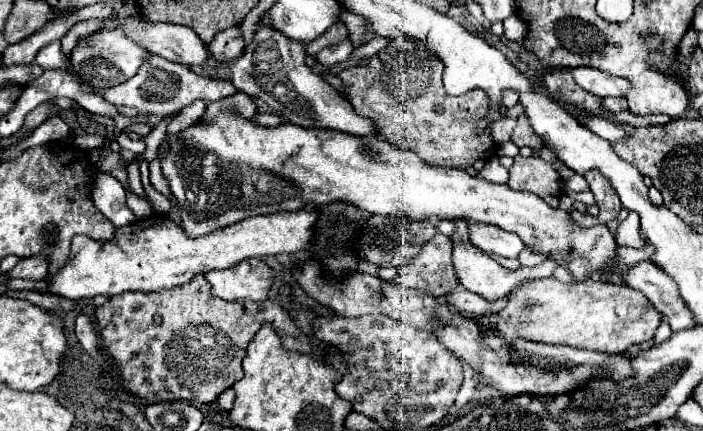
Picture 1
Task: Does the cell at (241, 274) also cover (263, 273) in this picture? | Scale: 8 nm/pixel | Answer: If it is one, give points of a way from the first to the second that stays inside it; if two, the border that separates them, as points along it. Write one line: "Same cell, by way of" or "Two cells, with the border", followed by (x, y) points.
Same cell, by way of (243, 280)

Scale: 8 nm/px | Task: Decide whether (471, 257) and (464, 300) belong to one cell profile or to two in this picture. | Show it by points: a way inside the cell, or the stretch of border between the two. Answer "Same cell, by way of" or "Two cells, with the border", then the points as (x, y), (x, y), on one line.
Two cells, with the border (460, 285), (491, 302), (496, 302), (505, 296), (509, 296)

